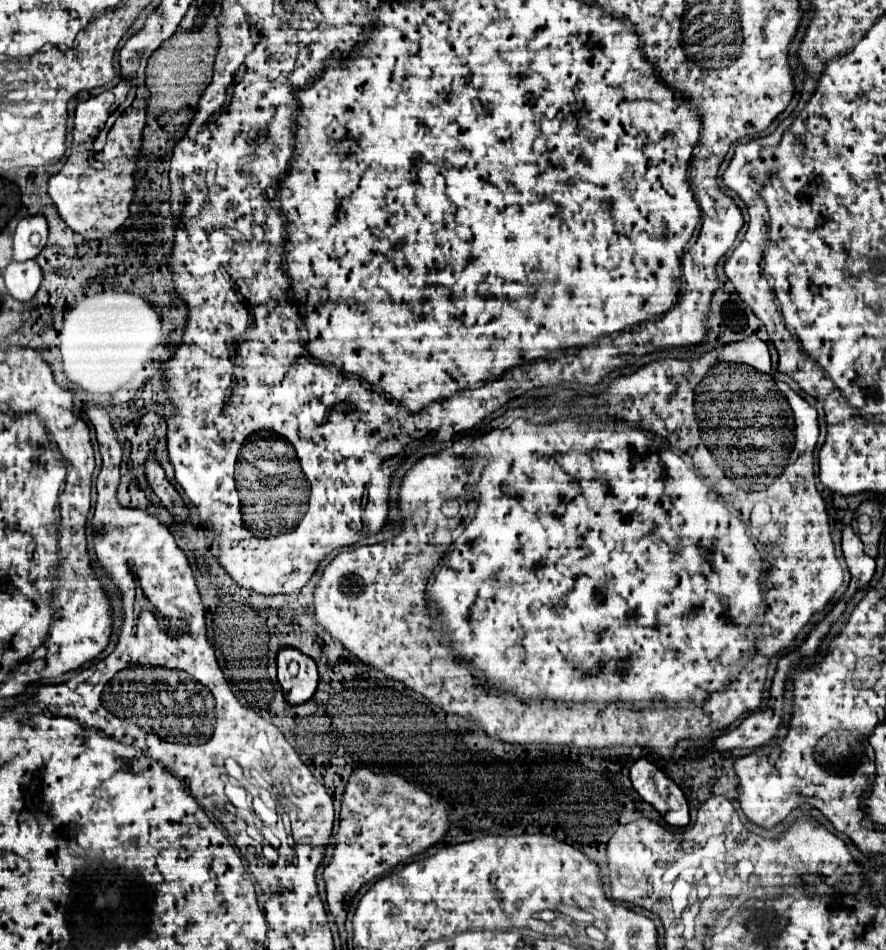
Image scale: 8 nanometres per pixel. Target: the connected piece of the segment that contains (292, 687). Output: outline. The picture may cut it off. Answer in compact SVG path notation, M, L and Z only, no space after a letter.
M281 649L277 655L277 669L281 689L289 705L303 705L315 695L319 673L311 657L297 649Z

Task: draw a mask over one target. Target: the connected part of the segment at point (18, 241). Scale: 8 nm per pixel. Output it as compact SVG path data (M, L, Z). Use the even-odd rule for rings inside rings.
M43 215L25 217L15 231L11 261L37 259L45 243L47 243L47 221L43 219Z

